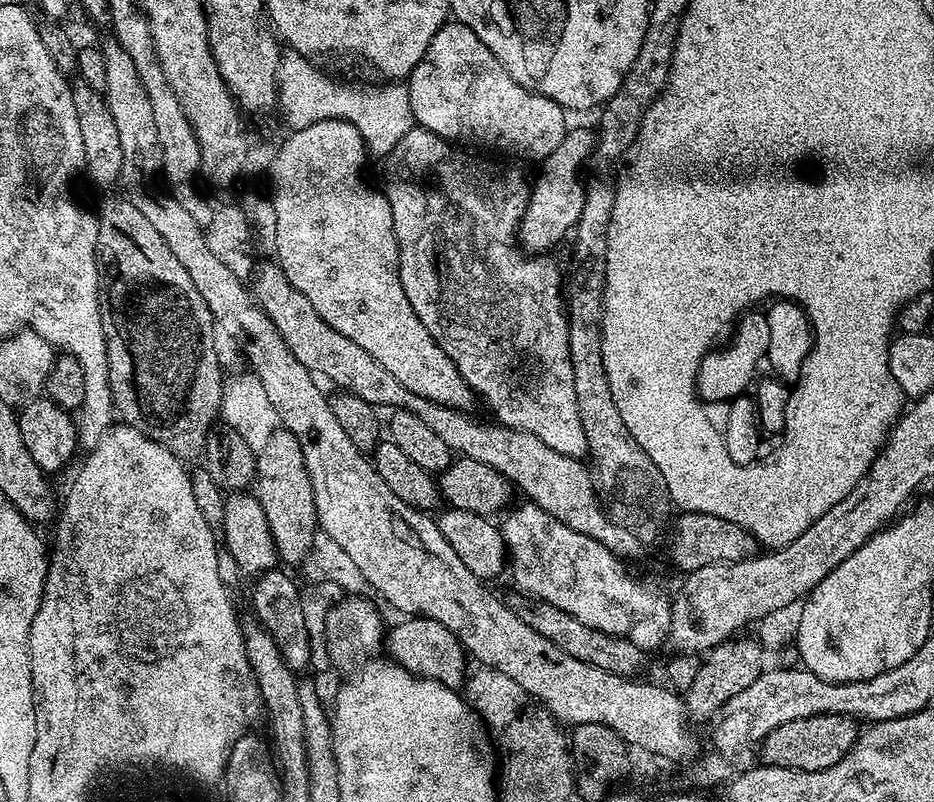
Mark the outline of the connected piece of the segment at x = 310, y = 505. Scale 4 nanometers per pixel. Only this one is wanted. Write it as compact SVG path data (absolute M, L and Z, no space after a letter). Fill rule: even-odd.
M277 430L270 441L267 444L267 457L256 458L254 495L266 514L272 541L276 543L277 557L288 564L296 564L311 553L318 536L314 490L298 438L287 430Z

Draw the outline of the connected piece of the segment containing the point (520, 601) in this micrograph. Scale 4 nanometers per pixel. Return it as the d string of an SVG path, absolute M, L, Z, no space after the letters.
M512 594L512 597L507 597L506 603L514 610L514 614L518 614L518 618L522 618L522 622L526 622L526 626L538 630L542 638L554 642L558 650L566 650L566 654L570 654L570 658L578 658L578 662L586 662L590 666L598 666L598 670L629 678L635 677L639 673L636 671L644 664L645 649L634 646L634 642L621 636L611 636L602 630L591 628L578 617L558 610L553 604L545 604L543 600L534 600L523 594Z

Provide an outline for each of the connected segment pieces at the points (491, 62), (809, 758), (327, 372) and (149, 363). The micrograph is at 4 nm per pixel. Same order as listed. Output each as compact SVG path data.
M445 22L438 34L430 38L430 46L426 46L426 54L418 66L406 77L406 87L410 94L410 110L413 121L419 127L438 134L443 140L459 141L459 136L465 140L463 143L481 144L484 148L497 148L500 152L509 152L512 156L521 156L524 160L542 162L550 154L554 154L558 142L568 133L570 121L567 120L565 109L545 96L522 87L490 54L486 42L470 30L470 26Z
M814 715L783 723L761 739L761 761L788 769L820 770L840 761L853 747L858 735L857 723L848 716Z
M269 262L259 270L254 286L252 285L252 293L256 303L289 346L295 360L306 366L309 372L321 377L326 376L342 387L339 389L362 398L375 408L390 406L389 408L401 408L412 412L412 404L422 399L422 395L406 390L406 386L402 385L390 370L386 370L380 362L375 361L362 346L355 345L350 338L333 330L314 309L309 298L294 290L279 264Z
M117 194L117 196L102 197L100 205L94 208L94 215L98 226L98 242L96 243L98 260L106 273L106 304L107 307L114 310L116 327L123 334L126 346L136 362L136 399L138 401L139 427L147 432L153 440L166 446L179 460L191 462L195 456L199 457L203 453L208 435L212 432L218 417L221 415L223 402L223 382L226 376L224 372L220 373L220 364L216 361L216 336L218 337L218 332L214 327L212 315L202 298L202 294L198 294L198 286L194 286L190 274L186 274L186 266L182 266L182 262L178 262L178 258L174 258L170 246L166 246L166 238L162 238L162 234L158 234L158 230L154 230L154 225L136 209L134 202L130 202L127 196Z

